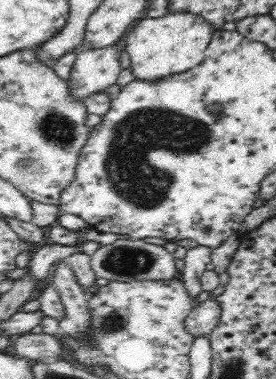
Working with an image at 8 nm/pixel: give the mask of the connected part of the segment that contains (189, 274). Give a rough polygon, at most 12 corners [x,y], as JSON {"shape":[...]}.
{"shape":[[196,246],[183,259],[181,281],[191,298],[203,293],[200,278],[213,250]]}

